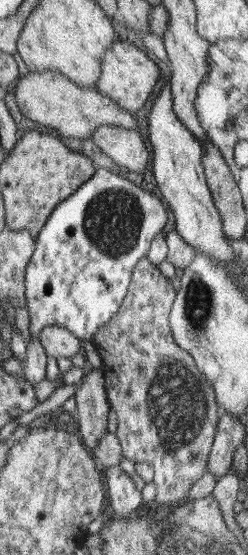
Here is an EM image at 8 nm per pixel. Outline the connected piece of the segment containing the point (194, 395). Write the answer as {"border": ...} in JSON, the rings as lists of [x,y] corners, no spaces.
{"border":[[[144,256],[131,270],[130,284],[122,304],[110,321],[96,329],[92,340],[101,358],[100,369],[109,408],[117,418],[114,435],[119,442],[121,454],[132,462],[147,463],[153,468],[152,483],[156,487],[154,500],[160,505],[157,512],[165,511],[172,502],[181,503],[186,490],[198,478],[202,478],[207,470],[221,415],[209,380],[200,372],[191,354],[176,346],[172,338],[168,312],[171,312],[173,304],[174,288],[156,265]]]}

